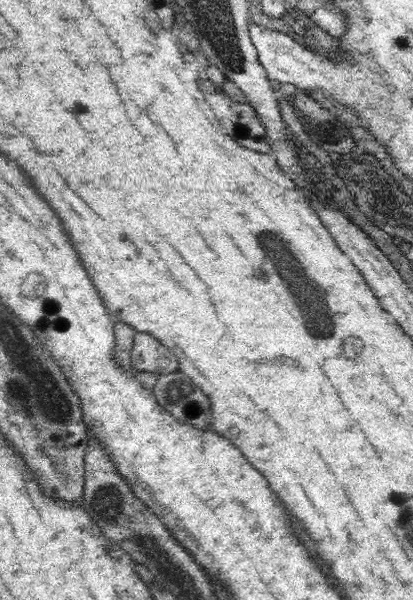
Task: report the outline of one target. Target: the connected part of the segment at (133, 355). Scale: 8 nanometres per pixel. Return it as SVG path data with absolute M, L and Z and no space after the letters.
M137 332L130 353L131 369L135 372L150 371L159 375L177 372L177 356L154 335Z

